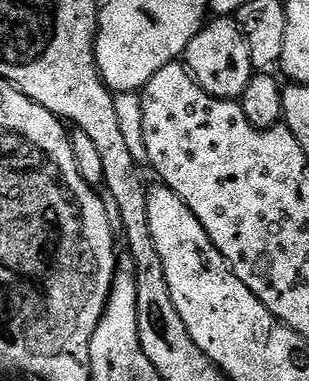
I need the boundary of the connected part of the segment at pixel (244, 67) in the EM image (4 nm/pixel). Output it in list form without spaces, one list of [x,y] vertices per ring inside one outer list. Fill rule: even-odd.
[[[216,17],[205,22],[185,49],[182,63],[196,84],[215,99],[239,100],[254,74],[250,45],[246,45],[246,37],[232,17]]]

